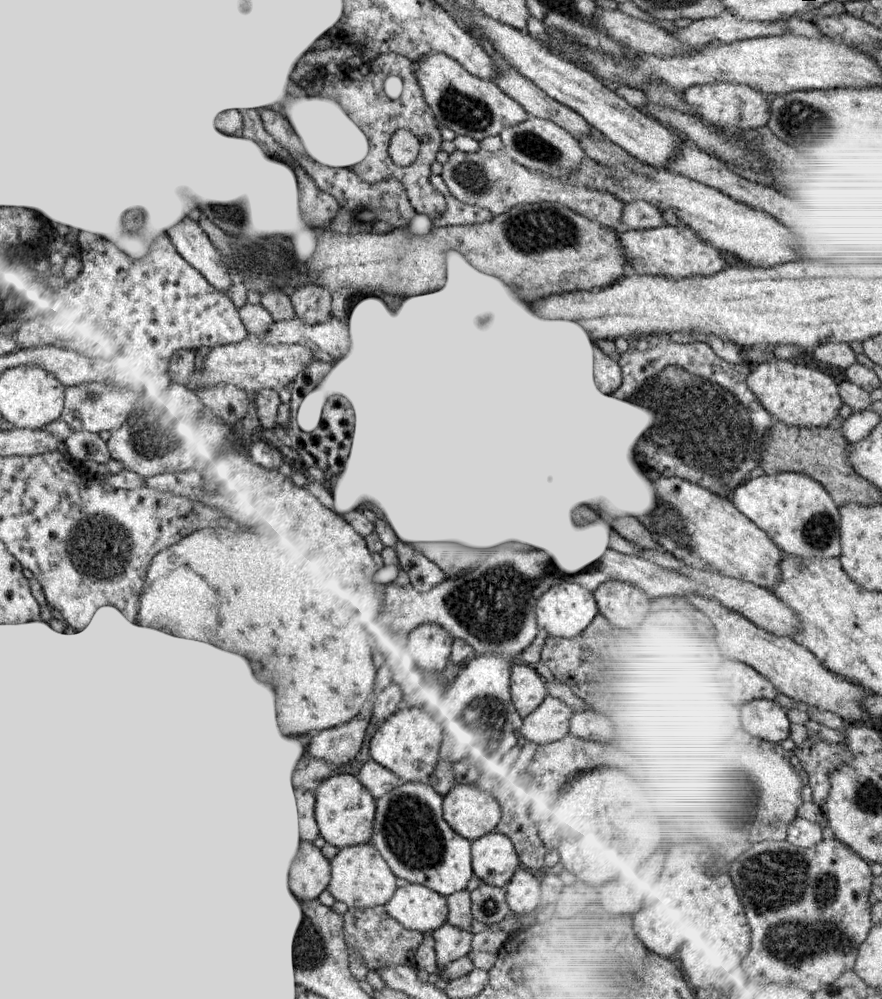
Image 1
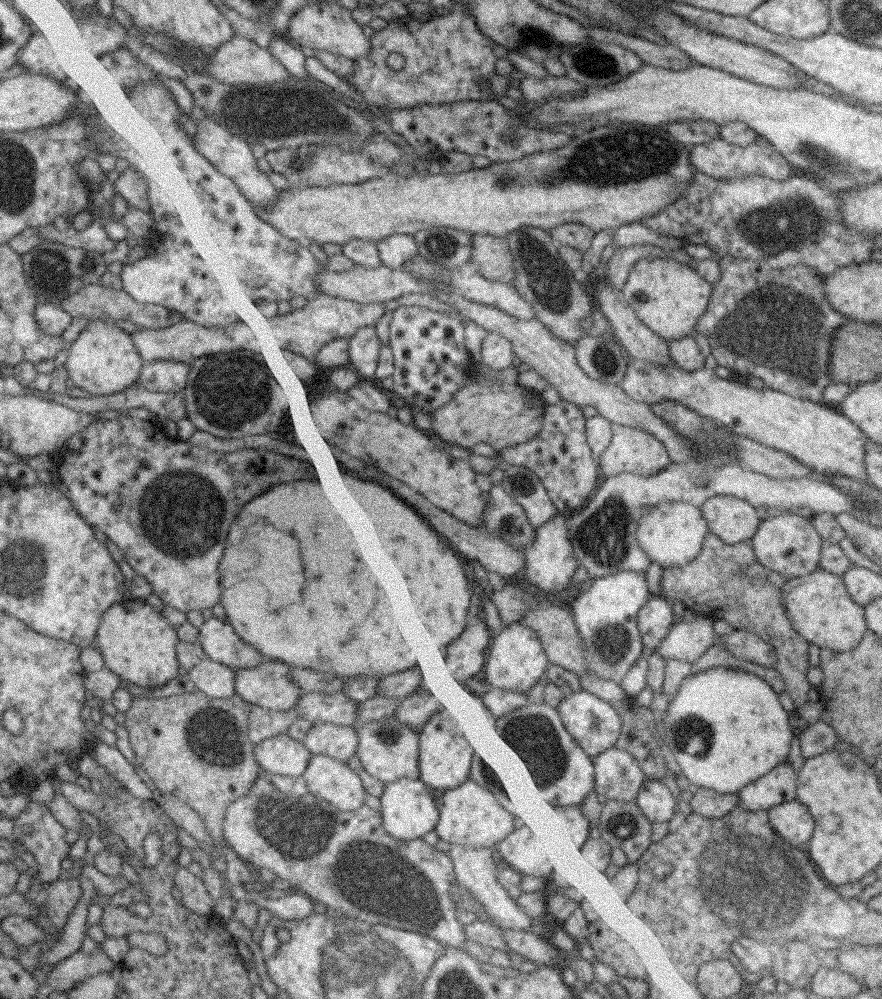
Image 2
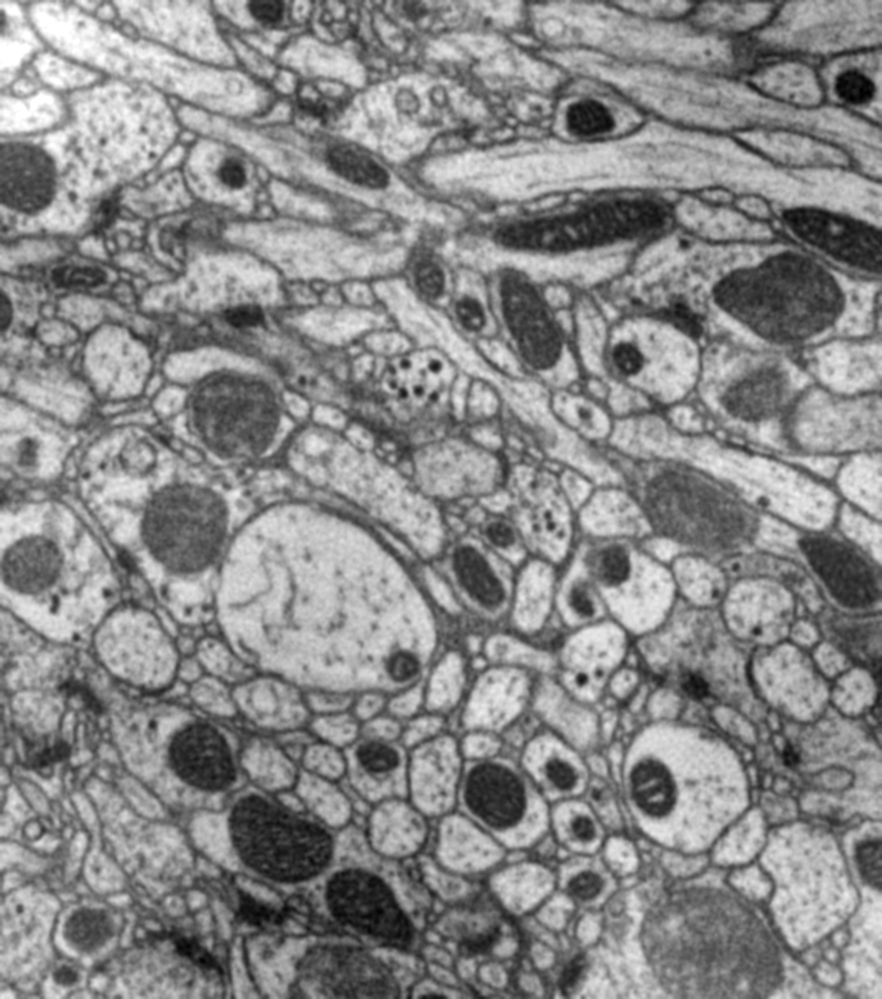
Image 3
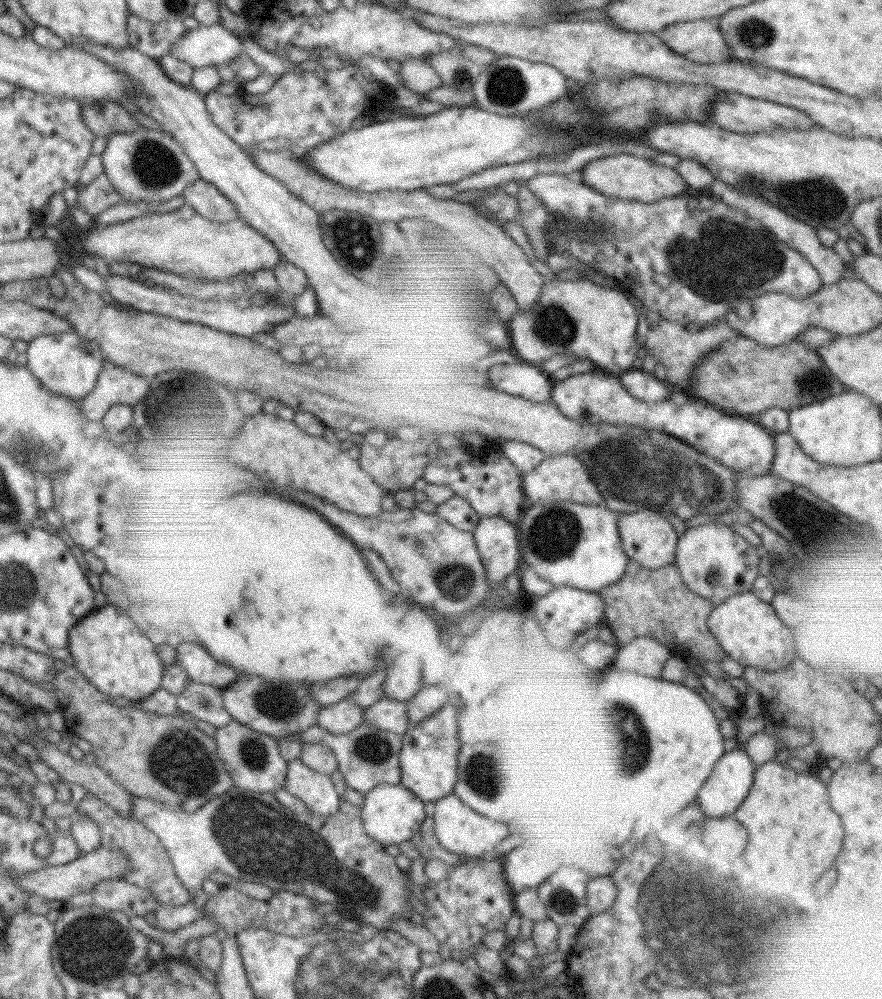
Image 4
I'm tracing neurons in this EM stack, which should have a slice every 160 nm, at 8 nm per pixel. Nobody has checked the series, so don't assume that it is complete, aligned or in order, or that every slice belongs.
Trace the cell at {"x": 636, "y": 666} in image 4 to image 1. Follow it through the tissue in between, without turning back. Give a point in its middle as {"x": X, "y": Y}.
{"x": 551, "y": 721}

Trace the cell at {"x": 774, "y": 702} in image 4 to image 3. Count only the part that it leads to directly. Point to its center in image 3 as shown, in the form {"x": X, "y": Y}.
{"x": 880, "y": 778}

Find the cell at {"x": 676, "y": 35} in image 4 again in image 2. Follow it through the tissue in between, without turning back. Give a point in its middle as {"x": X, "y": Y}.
{"x": 804, "y": 15}

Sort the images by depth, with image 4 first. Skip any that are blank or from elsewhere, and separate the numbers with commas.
4, 3, 2, 1

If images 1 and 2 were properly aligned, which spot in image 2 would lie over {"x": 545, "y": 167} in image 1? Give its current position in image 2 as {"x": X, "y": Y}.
{"x": 624, "y": 90}

